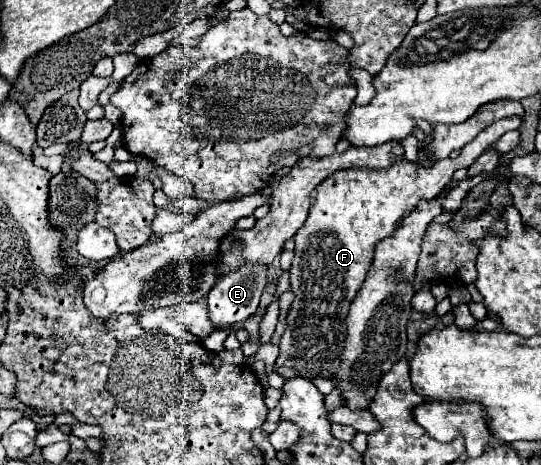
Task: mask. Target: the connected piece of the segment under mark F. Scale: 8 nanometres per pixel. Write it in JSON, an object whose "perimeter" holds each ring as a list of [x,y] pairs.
{"perimeter":[[[521,117],[517,119],[501,119],[487,129],[483,129],[477,139],[467,143],[461,149],[461,155],[457,159],[441,159],[433,167],[425,169],[417,163],[411,163],[403,157],[393,159],[393,165],[389,169],[367,169],[367,167],[351,167],[351,169],[341,169],[333,175],[329,175],[325,181],[317,185],[317,199],[309,209],[309,217],[305,225],[295,233],[295,259],[291,265],[291,291],[295,293],[295,301],[291,311],[287,313],[287,329],[281,337],[279,345],[279,357],[277,365],[279,367],[293,367],[299,369],[303,377],[315,379],[315,377],[325,377],[331,379],[333,371],[337,371],[339,355],[345,347],[345,315],[349,311],[349,303],[355,299],[361,283],[365,281],[365,275],[371,267],[373,251],[375,245],[393,235],[393,231],[401,225],[401,219],[413,211],[417,205],[417,199],[433,199],[433,195],[439,195],[439,191],[449,183],[453,177],[453,171],[461,167],[469,167],[489,145],[493,145],[503,133],[511,129],[521,127]]]}

